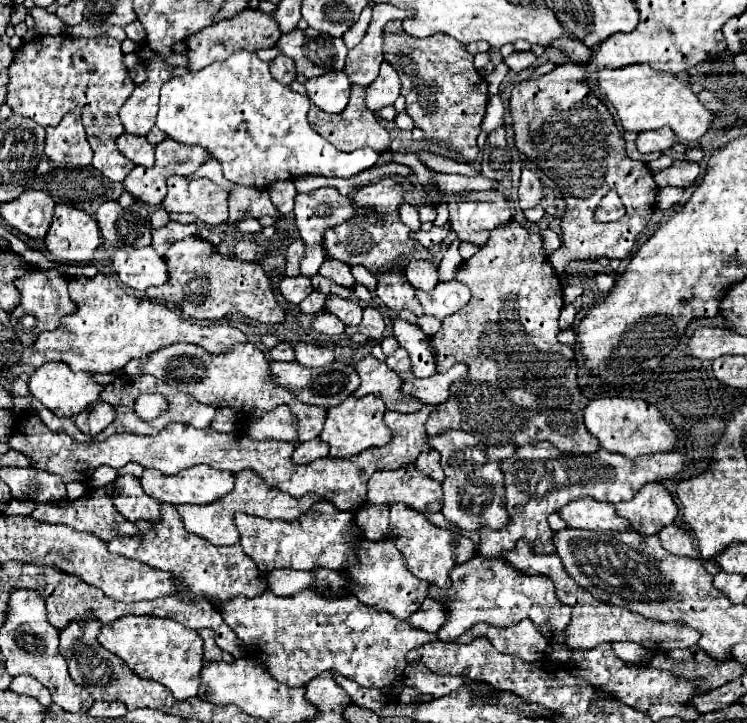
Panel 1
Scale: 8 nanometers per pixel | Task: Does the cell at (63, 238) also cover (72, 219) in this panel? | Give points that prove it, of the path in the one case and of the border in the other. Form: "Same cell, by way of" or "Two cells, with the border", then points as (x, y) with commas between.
Same cell, by way of (71, 228)

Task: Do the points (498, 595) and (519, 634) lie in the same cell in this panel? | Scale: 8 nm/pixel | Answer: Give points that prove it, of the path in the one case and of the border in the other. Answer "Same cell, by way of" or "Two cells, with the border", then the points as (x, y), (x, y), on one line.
Two cells, with the border (471, 628), (480, 623), (488, 624), (488, 627), (510, 628), (521, 620), (529, 619), (539, 629), (544, 639), (548, 640), (549, 646)

